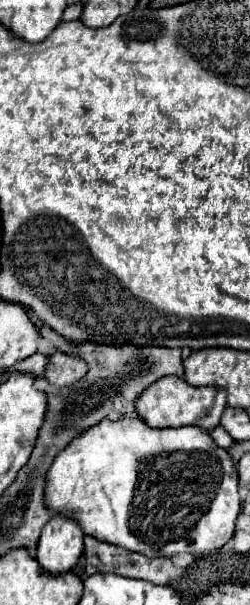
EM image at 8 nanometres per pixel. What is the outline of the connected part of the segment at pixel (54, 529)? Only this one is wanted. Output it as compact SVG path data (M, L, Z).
M55 513L41 531L37 543L37 561L39 565L53 573L71 571L77 565L77 559L83 551L83 529L75 519Z

